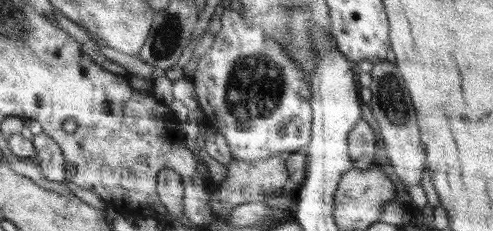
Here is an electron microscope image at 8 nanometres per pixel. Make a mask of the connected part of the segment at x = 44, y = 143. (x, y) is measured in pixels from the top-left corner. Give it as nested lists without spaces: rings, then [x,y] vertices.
[[[36,134],[31,140],[37,149],[34,162],[38,171],[50,181],[64,181],[67,169],[60,146],[46,134]]]

